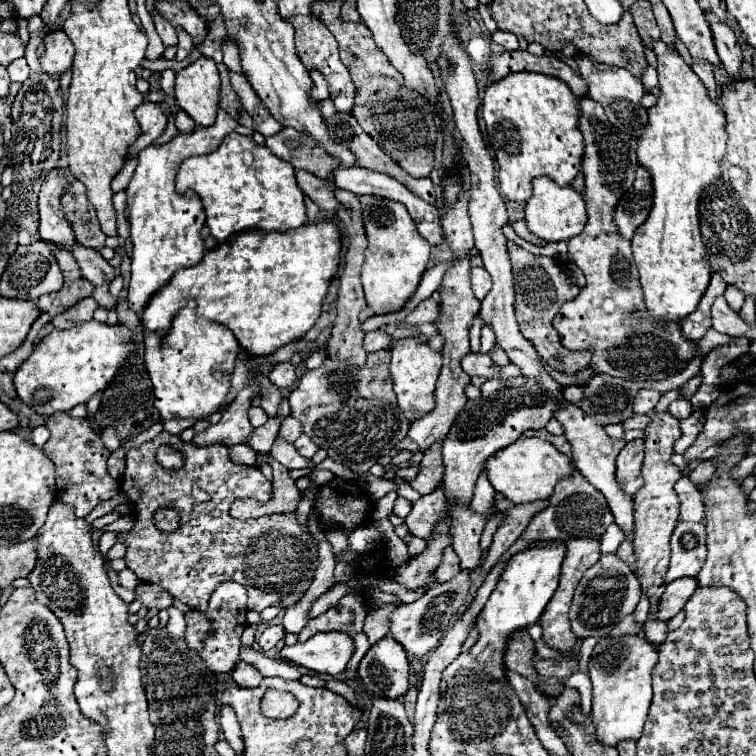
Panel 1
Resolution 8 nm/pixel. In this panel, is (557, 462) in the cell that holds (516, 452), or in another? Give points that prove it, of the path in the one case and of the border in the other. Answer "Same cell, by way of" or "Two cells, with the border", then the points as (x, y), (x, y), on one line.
Same cell, by way of (516, 450), (548, 449)

